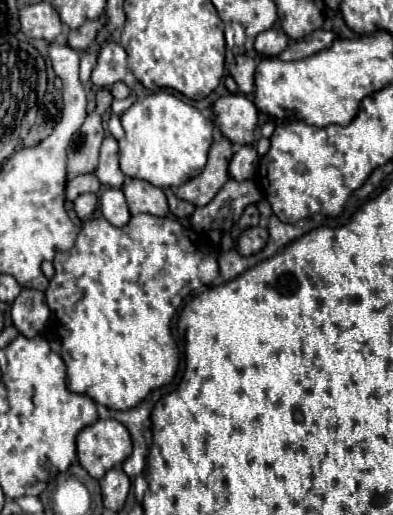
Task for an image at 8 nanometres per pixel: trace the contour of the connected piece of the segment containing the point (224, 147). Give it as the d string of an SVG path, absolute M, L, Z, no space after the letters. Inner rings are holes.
M216 140L210 146L204 170L176 190L178 198L192 202L194 206L208 204L216 196L216 192L228 182L228 164L232 160L232 154L234 150L230 140Z

